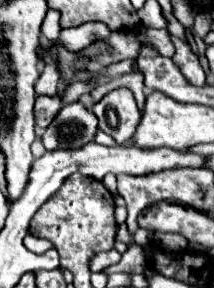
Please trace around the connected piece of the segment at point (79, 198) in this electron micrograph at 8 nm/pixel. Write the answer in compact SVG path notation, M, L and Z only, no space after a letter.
M75 174L75 176L69 176L69 178L65 180L65 184L59 188L59 192L55 192L51 198L47 198L47 202L35 212L35 216L31 218L29 234L37 236L37 238L47 238L47 240L51 240L53 244L57 244L57 250L59 250L59 246L65 246L65 250L87 250L87 262L89 262L97 252L107 252L107 250L111 250L113 244L115 244L115 230L117 230L117 224L115 224L115 218L113 218L113 210L115 210L113 196L111 196L111 192L103 186L103 182L99 182L99 180L95 180L95 178L87 178L87 176L79 176L79 174Z

